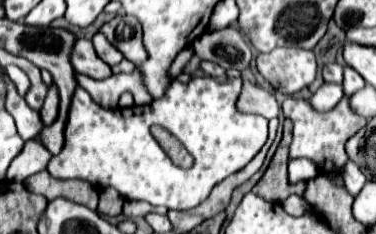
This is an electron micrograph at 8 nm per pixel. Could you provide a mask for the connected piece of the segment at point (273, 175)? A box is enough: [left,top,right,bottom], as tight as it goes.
[253,119,305,203]

